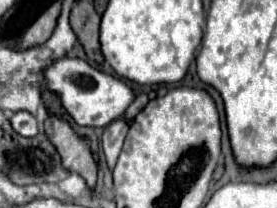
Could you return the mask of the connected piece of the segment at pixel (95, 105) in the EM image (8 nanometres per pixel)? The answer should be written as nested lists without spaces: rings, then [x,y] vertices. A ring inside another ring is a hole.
[[[75,56],[57,58],[53,60],[53,64],[45,66],[43,68],[43,88],[59,96],[63,108],[79,126],[91,126],[91,128],[107,126],[109,122],[123,116],[123,112],[135,98],[131,88],[123,80],[107,72],[101,72],[89,66],[85,60],[75,58]]]

